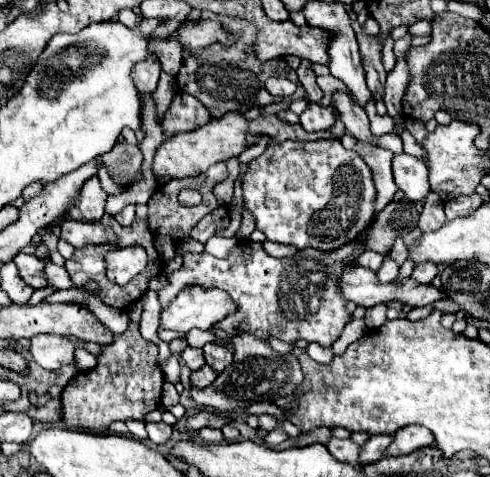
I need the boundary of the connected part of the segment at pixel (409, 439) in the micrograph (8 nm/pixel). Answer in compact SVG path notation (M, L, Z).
M409 426L409 428L401 428L393 442L389 444L389 448L385 450L387 456L403 456L409 452L417 452L417 448L425 448L425 446L433 446L433 434L427 428L421 426Z

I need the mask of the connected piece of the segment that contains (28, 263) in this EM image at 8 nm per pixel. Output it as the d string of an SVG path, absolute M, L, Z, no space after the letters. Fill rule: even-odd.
M17 254L13 258L13 262L17 264L19 276L25 280L25 284L29 284L35 290L47 286L47 278L45 278L45 272L43 272L45 266L43 266L43 262L39 258L29 256L29 254Z

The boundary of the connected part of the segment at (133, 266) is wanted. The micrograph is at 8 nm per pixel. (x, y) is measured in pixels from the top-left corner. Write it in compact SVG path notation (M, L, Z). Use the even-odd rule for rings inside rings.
M137 244L107 252L105 260L107 260L107 276L115 284L127 284L135 274L143 272L147 266L147 254Z

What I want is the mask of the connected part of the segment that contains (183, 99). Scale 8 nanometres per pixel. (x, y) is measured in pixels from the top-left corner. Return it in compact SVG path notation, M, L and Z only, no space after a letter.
M175 94L171 108L167 110L163 118L163 128L165 128L165 138L175 136L177 132L191 132L203 124L207 124L209 112L207 108L193 96L189 94Z

